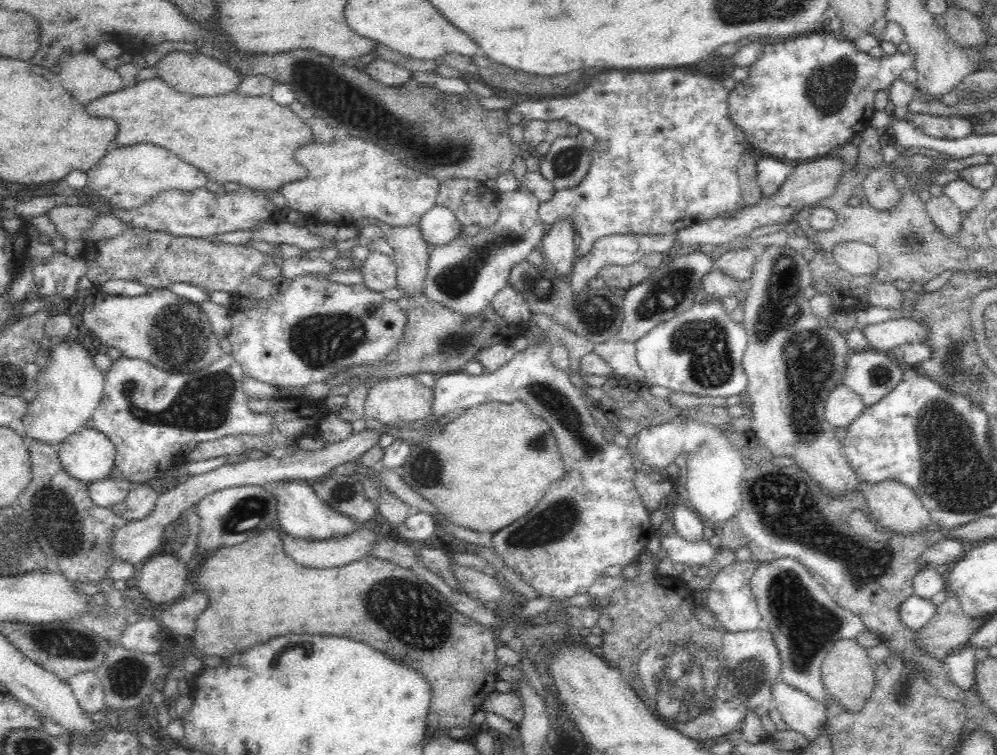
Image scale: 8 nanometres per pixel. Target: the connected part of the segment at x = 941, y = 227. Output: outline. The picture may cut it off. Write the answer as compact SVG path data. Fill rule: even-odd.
M946 195L930 197L925 203L928 217L932 219L934 227L946 237L953 239L961 229L964 214L952 203Z

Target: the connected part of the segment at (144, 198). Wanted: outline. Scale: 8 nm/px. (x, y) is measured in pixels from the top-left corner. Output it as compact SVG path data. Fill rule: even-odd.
M140 143L127 147L114 147L87 171L87 187L94 190L102 197L102 202L110 204L113 209L135 209L148 204L154 196L164 191L178 190L192 192L198 189L206 189L206 183L212 181L204 172L198 172L194 166L182 162L178 156L174 156L168 149L152 143Z

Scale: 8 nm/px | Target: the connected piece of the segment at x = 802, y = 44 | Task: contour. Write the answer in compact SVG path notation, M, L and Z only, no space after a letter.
M826 29L786 40L770 41L763 51L756 63L749 67L748 78L729 91L729 117L744 133L751 149L754 146L754 150L760 150L760 155L792 164L829 156L859 134L860 130L870 126L876 111L874 95L886 90L915 62L911 50L908 54L898 51L892 56L873 58L856 49L852 40L840 38Z

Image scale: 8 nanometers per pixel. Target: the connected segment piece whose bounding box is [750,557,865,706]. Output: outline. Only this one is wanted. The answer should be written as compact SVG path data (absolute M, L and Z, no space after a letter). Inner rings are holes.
M789 557L761 562L750 579L762 625L773 634L781 660L781 676L786 684L827 706L828 694L821 682L824 657L839 640L854 639L865 630L860 616L836 604L813 574Z

